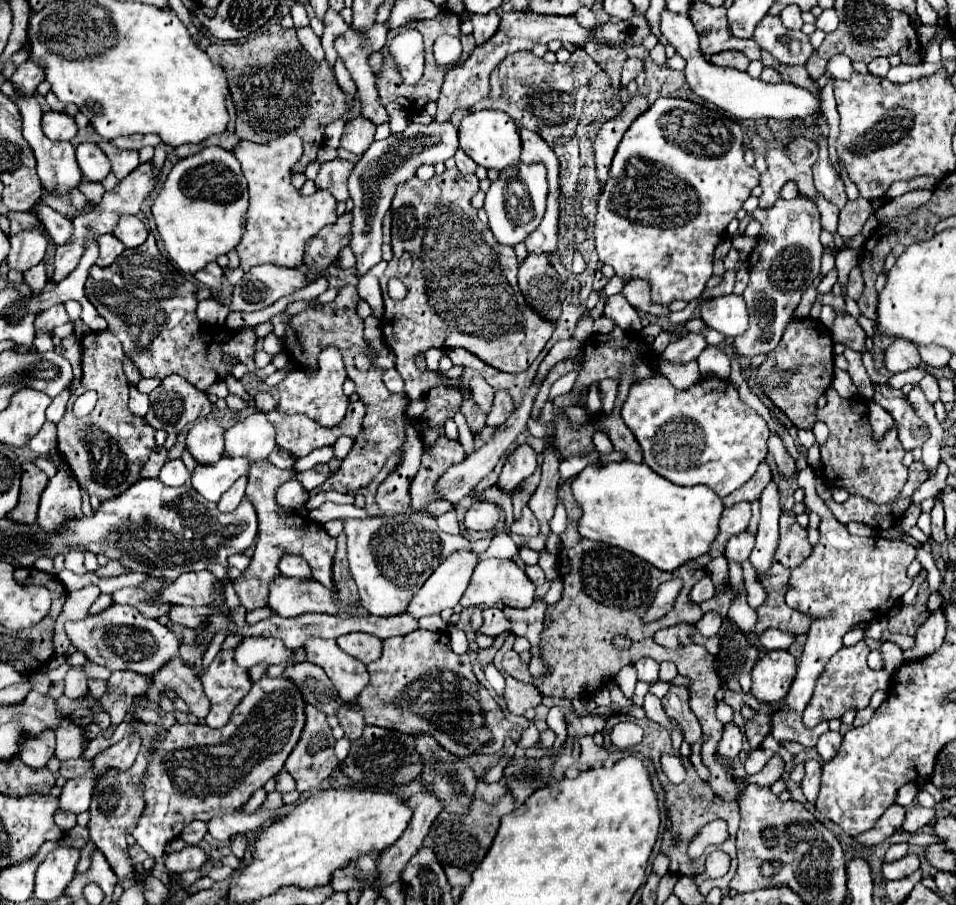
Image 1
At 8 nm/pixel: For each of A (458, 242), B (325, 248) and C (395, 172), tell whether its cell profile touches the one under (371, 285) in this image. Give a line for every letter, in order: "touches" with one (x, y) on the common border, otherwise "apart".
A: touches (383, 304)
B: apart
C: touches (370, 269)

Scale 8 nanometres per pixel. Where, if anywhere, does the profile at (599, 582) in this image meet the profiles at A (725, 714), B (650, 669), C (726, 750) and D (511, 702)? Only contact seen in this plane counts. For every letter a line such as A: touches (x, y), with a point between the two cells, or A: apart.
A: touches (716, 715)
B: touches (649, 657)
C: touches (717, 743)
D: touches (523, 681)

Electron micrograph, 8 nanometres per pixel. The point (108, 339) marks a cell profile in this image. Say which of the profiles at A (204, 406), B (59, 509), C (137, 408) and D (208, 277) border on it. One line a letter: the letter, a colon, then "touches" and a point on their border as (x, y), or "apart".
A: touches (149, 424)
B: touches (73, 475)
C: touches (129, 408)
D: apart

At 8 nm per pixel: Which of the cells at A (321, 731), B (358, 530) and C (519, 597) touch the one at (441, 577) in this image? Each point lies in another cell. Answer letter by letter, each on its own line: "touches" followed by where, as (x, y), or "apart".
A: apart
B: touches (430, 575)
C: touches (469, 582)

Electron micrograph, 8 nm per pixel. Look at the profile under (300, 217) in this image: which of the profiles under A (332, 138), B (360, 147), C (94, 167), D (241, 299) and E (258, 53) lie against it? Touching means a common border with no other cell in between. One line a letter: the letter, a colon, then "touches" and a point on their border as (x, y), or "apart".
A: apart
B: apart
C: apart
D: touches (271, 263)
E: touches (279, 136)

